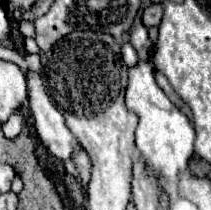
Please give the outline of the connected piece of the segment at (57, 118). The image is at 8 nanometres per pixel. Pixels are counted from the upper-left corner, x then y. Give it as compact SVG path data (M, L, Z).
M34 72L28 74L28 100L36 132L50 154L66 162L76 150L84 150L66 128L64 116L56 110L56 106L52 104L50 96L42 86L40 76L36 76Z

